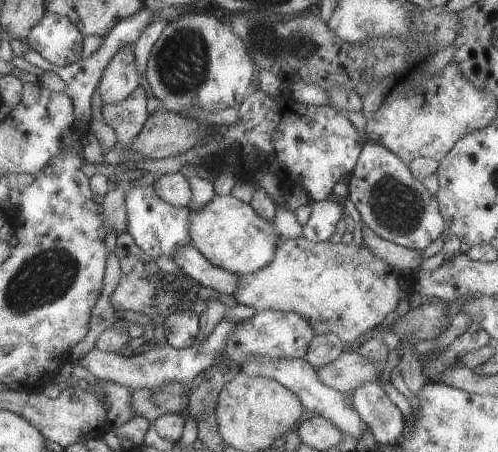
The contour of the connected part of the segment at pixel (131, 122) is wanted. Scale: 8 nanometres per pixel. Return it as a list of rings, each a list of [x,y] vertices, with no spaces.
[[[138,85],[124,100],[112,104],[102,103],[101,115],[114,130],[120,148],[130,150],[132,138],[140,132],[148,118],[144,89]]]

